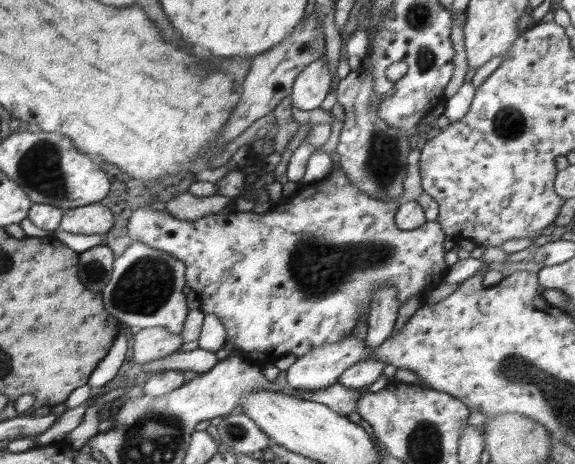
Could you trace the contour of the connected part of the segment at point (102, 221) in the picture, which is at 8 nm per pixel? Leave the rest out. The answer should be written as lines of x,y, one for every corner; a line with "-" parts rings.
90,203
64,212
59,229
74,234
107,233
113,227
115,215
103,203

